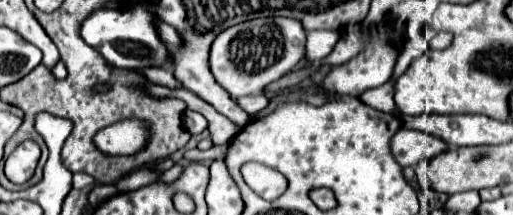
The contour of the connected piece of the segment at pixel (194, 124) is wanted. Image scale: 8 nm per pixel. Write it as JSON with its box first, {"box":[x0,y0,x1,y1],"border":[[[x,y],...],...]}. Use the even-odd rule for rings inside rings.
{"box":[184,109,208,135],"border":[[[186,109],[186,111],[184,111],[184,127],[186,127],[192,135],[196,135],[196,133],[202,133],[202,131],[208,127],[208,121],[206,121],[206,117],[204,117],[202,113],[196,113],[196,111]]]}

